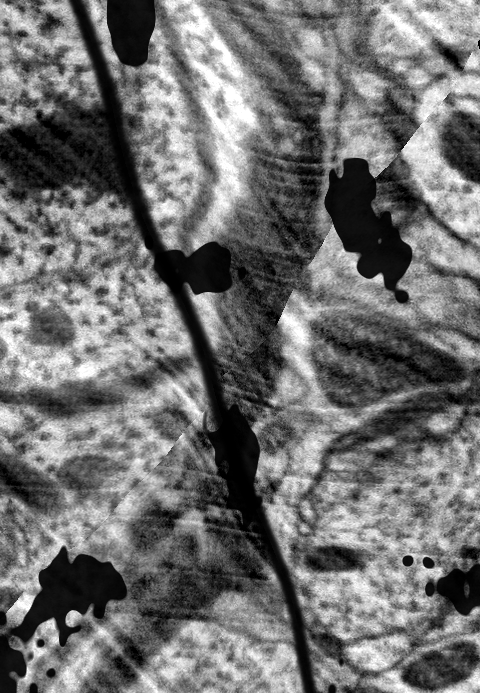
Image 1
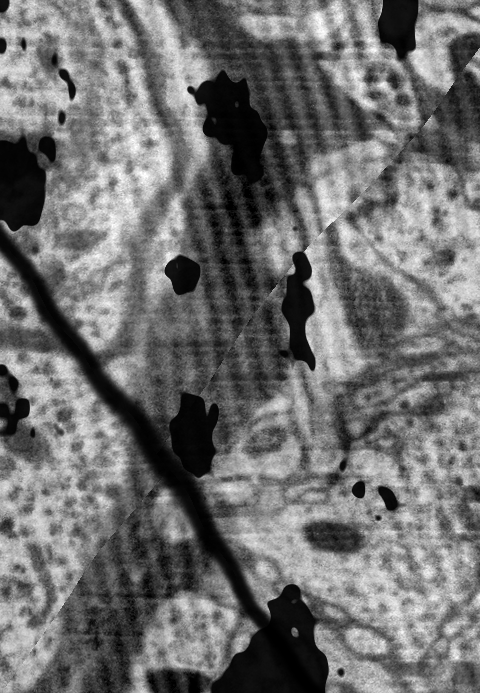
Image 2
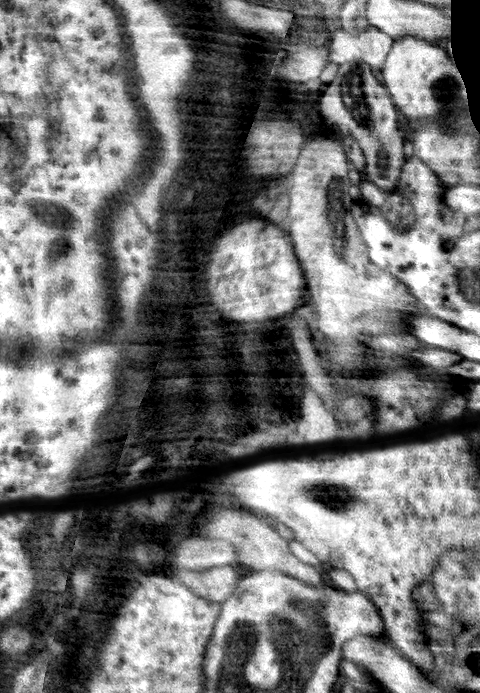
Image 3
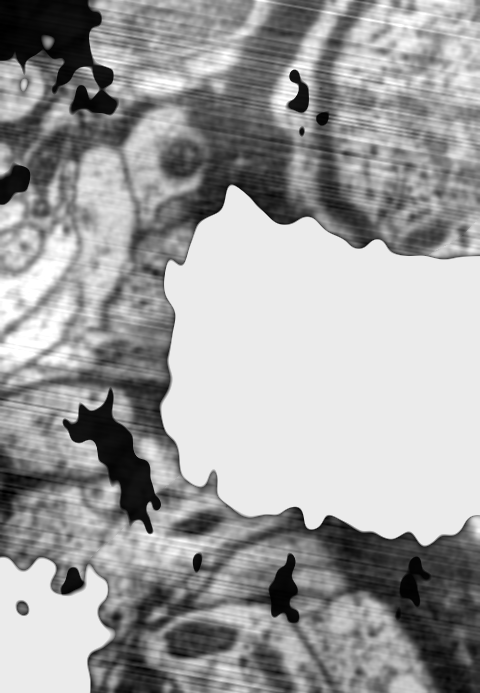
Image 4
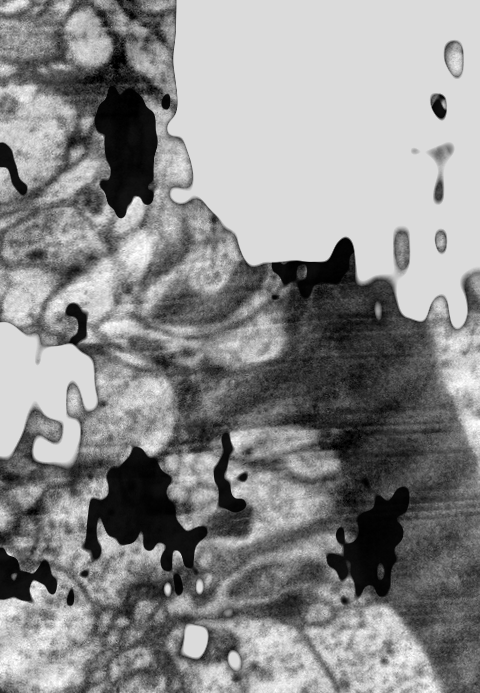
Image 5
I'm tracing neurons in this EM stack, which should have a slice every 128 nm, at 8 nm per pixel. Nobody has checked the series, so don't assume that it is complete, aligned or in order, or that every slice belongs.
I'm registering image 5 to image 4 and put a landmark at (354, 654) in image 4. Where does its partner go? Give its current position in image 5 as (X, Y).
(352, 663)

